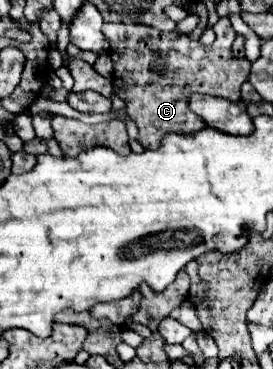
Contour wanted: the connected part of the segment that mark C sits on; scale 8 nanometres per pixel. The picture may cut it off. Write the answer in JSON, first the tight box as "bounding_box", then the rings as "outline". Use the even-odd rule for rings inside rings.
{"bounding_box":[102,17,250,149],"outline":[[[226,17],[218,19],[216,23],[216,41],[210,47],[204,47],[200,41],[190,39],[188,35],[182,35],[178,31],[174,33],[162,33],[154,27],[148,25],[124,25],[124,23],[104,23],[102,33],[110,41],[110,57],[114,63],[114,75],[112,75],[112,95],[120,97],[126,107],[128,115],[138,127],[138,141],[142,147],[156,149],[160,143],[160,137],[164,133],[196,133],[204,127],[204,121],[196,117],[188,109],[188,97],[192,93],[204,93],[204,95],[214,95],[230,101],[240,101],[240,87],[242,83],[248,81],[250,75],[250,61],[238,59],[232,55],[232,41],[236,37],[230,21]]]}

